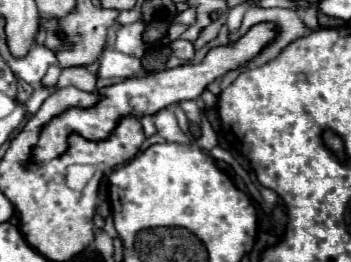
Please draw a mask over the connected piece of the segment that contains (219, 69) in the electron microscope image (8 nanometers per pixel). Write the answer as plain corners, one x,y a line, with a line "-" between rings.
260,22
254,24
242,38
238,38
236,42
230,42
226,46
216,46
210,48
210,52
206,54
206,58
202,62
186,62
178,68
172,70
160,70
160,72
152,72
146,76
134,76
134,78
126,78
120,84
96,90
98,94
102,94
102,100
98,106
88,108
88,110
78,110
72,108
68,112
64,112
64,116
56,116
56,120
52,120
52,124
44,126
42,134
40,134
40,142
34,148
34,164
32,166
40,166
56,156
60,156
66,148
68,148
68,134
70,132
80,132
84,138
88,140
102,140
106,136
110,136
110,132
114,130
114,126
118,124
118,120
126,114
156,114
158,110
178,104
182,100
196,100
200,98
200,94
206,90
206,86
218,78
222,78
226,72
236,70
240,66
244,66
246,62
250,62
252,58
256,58
270,42
274,42
278,36
278,26
272,22

